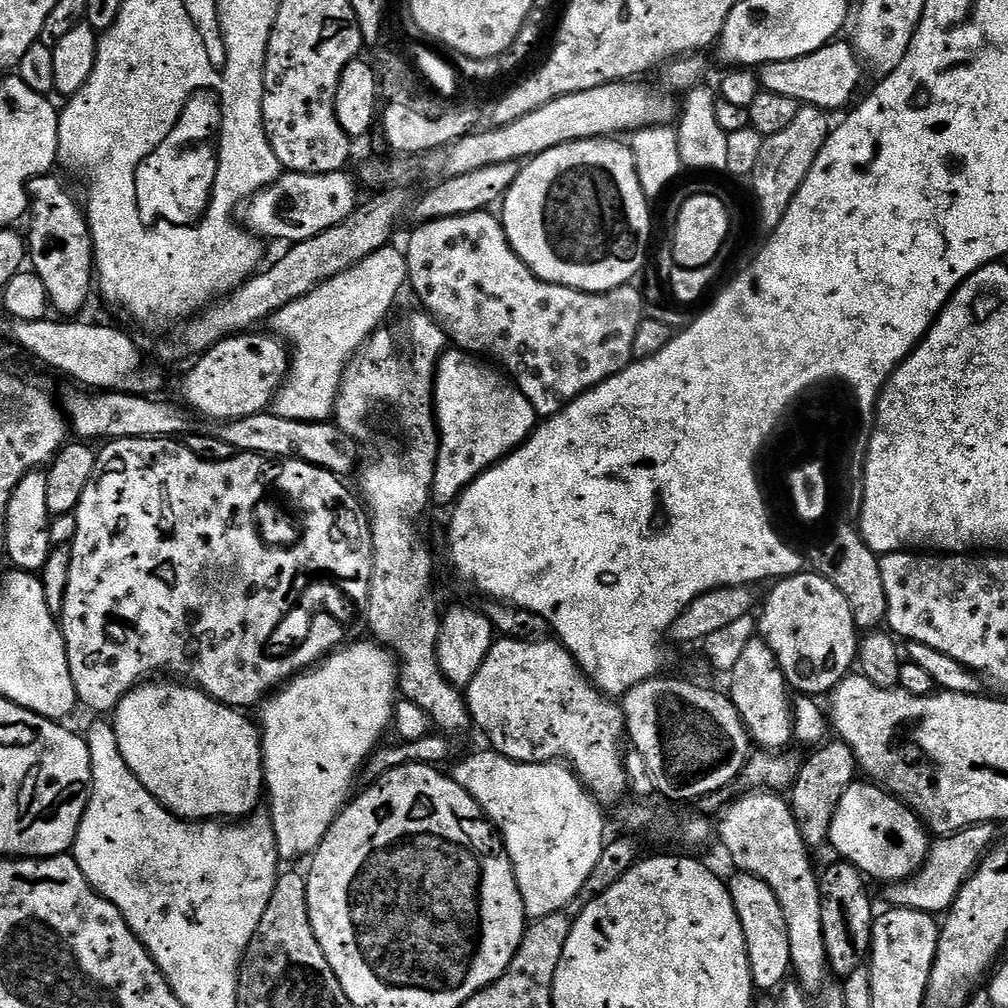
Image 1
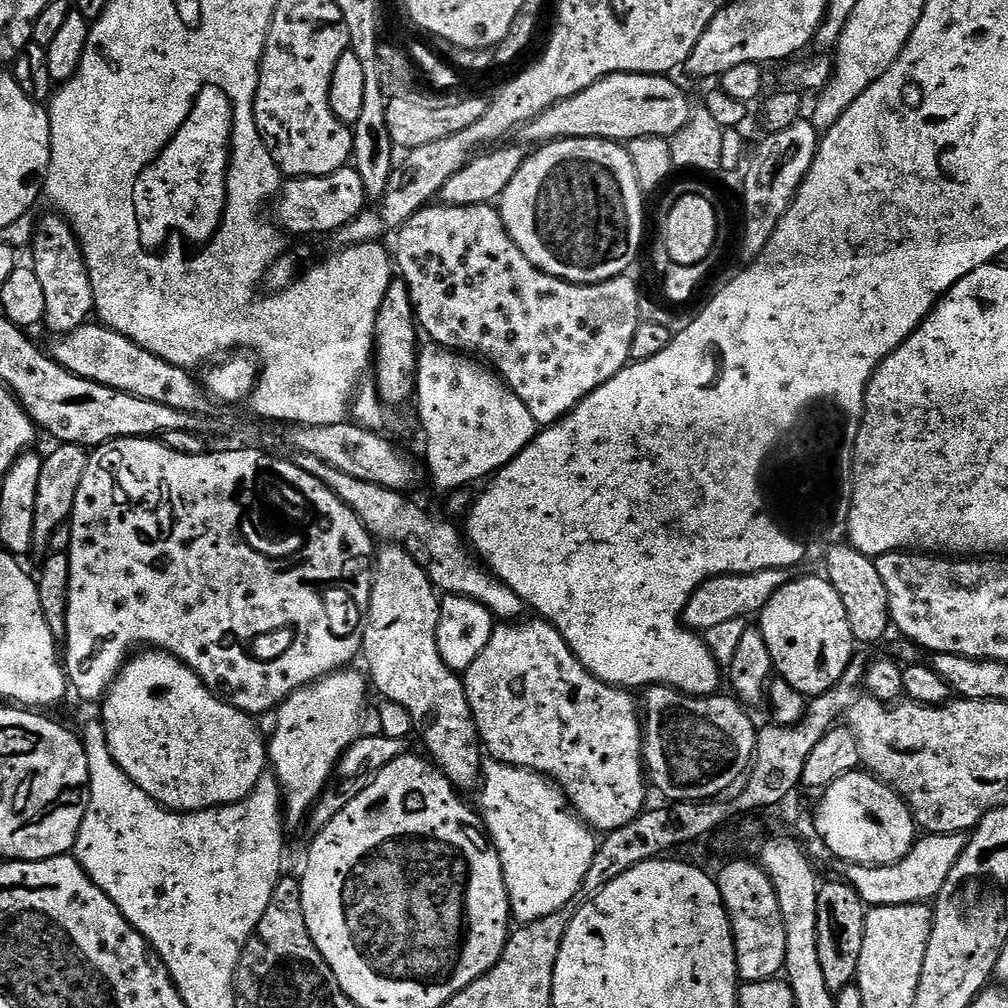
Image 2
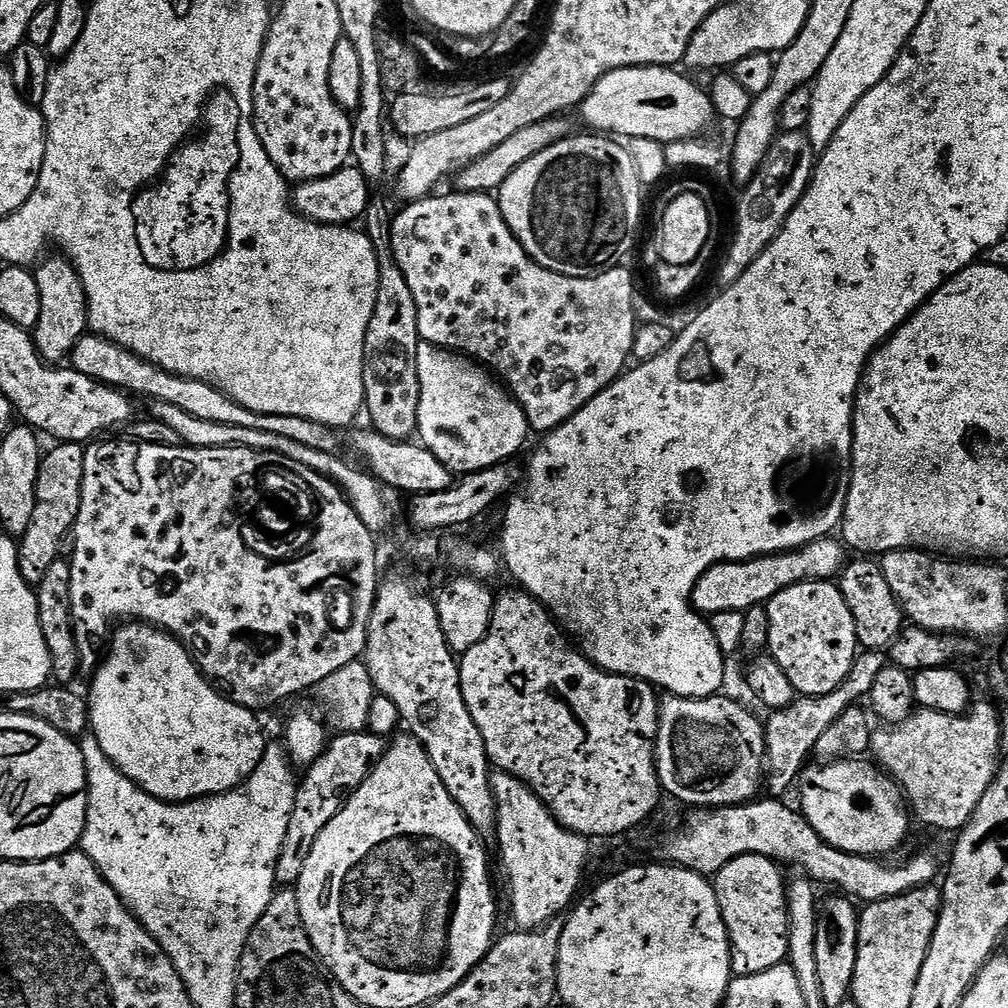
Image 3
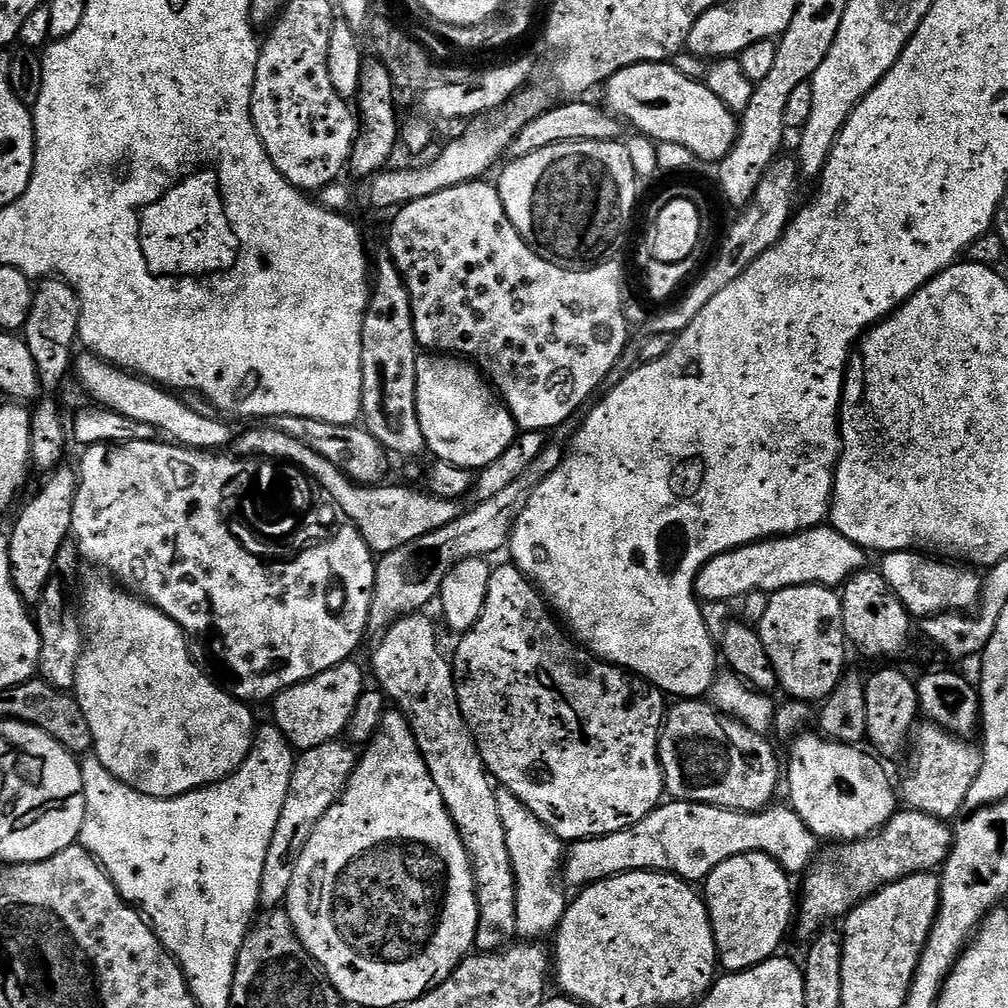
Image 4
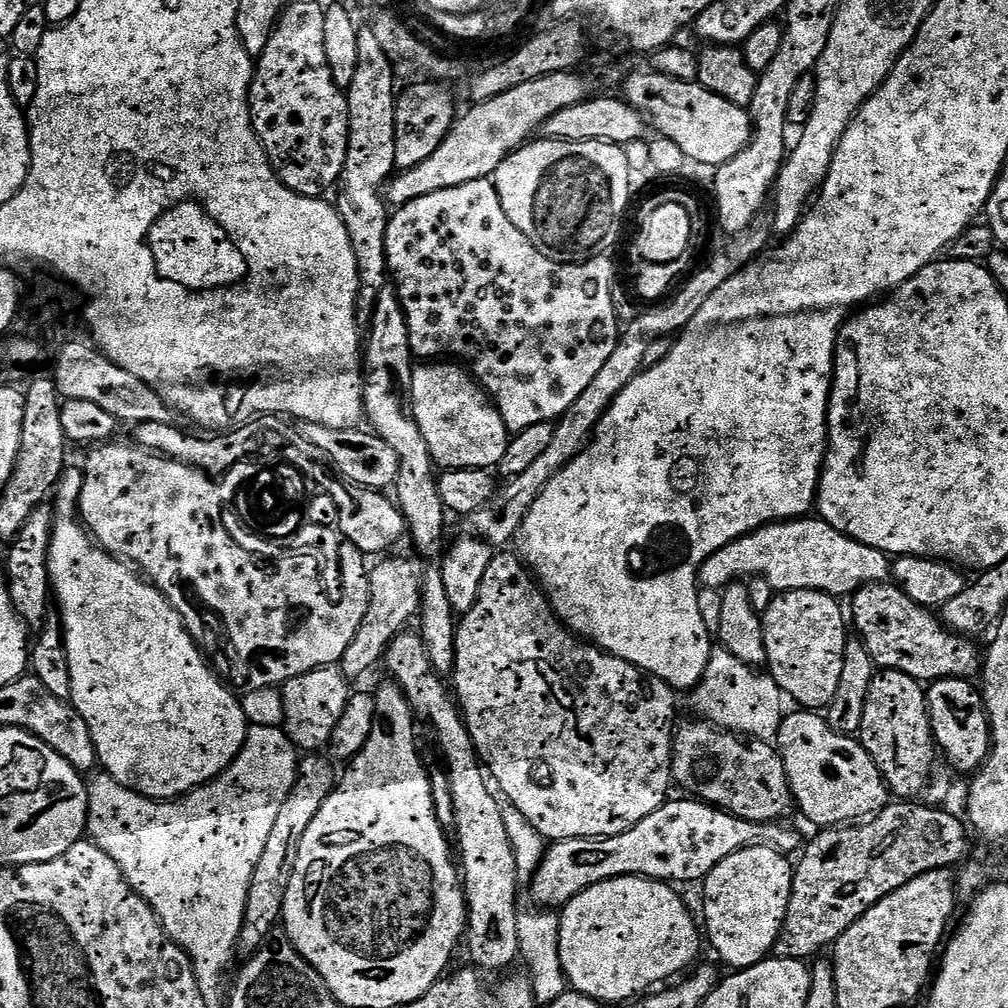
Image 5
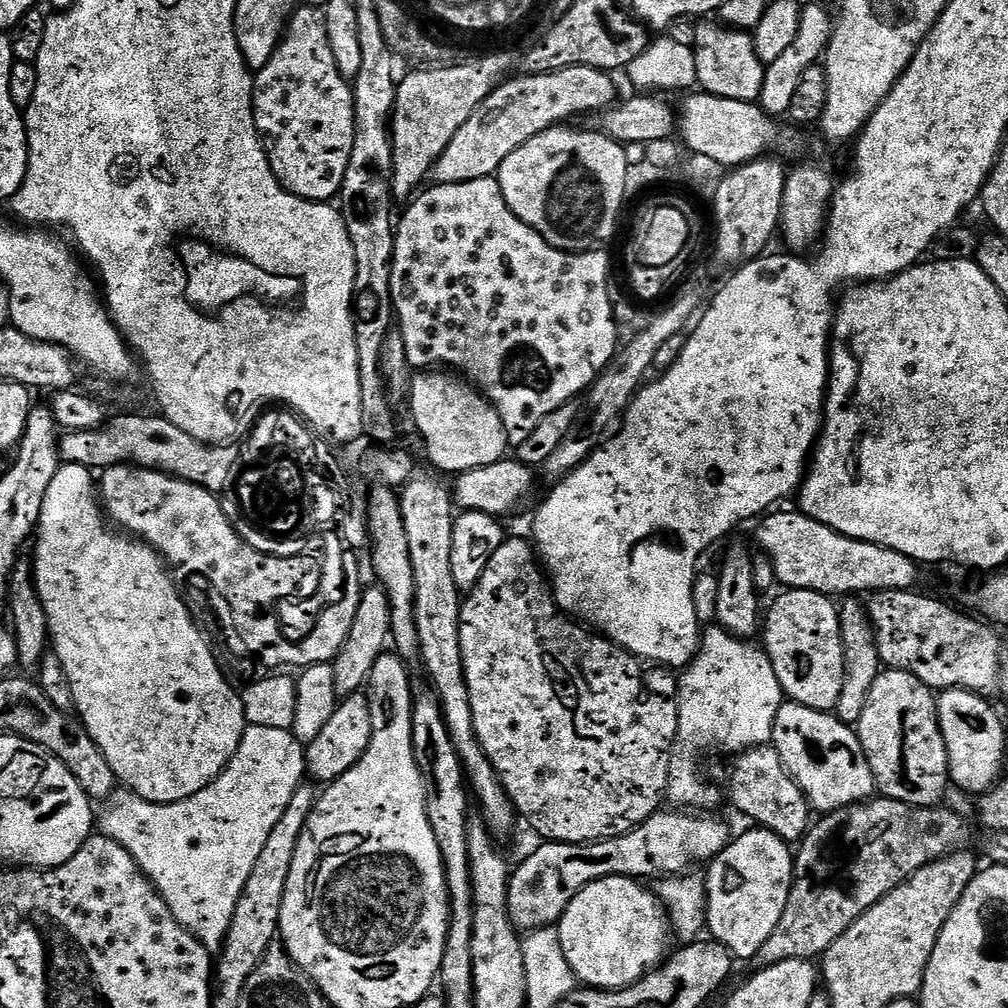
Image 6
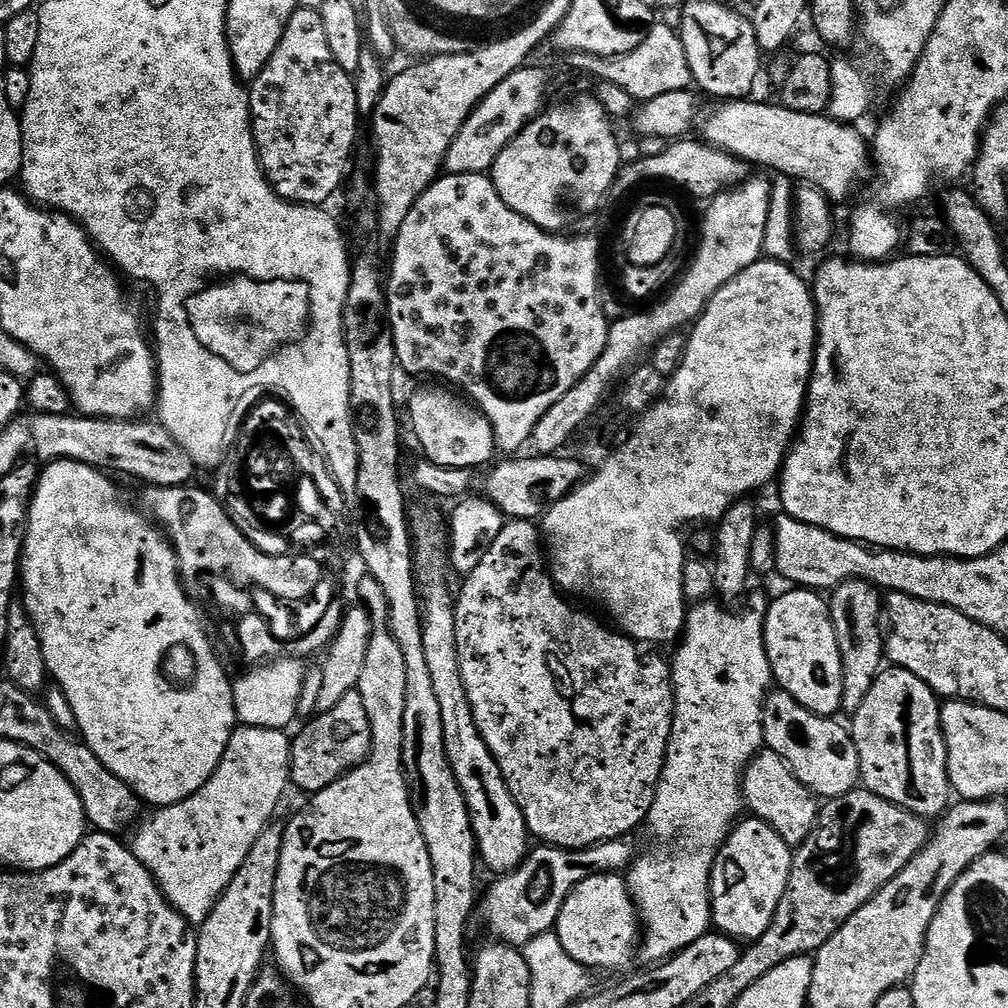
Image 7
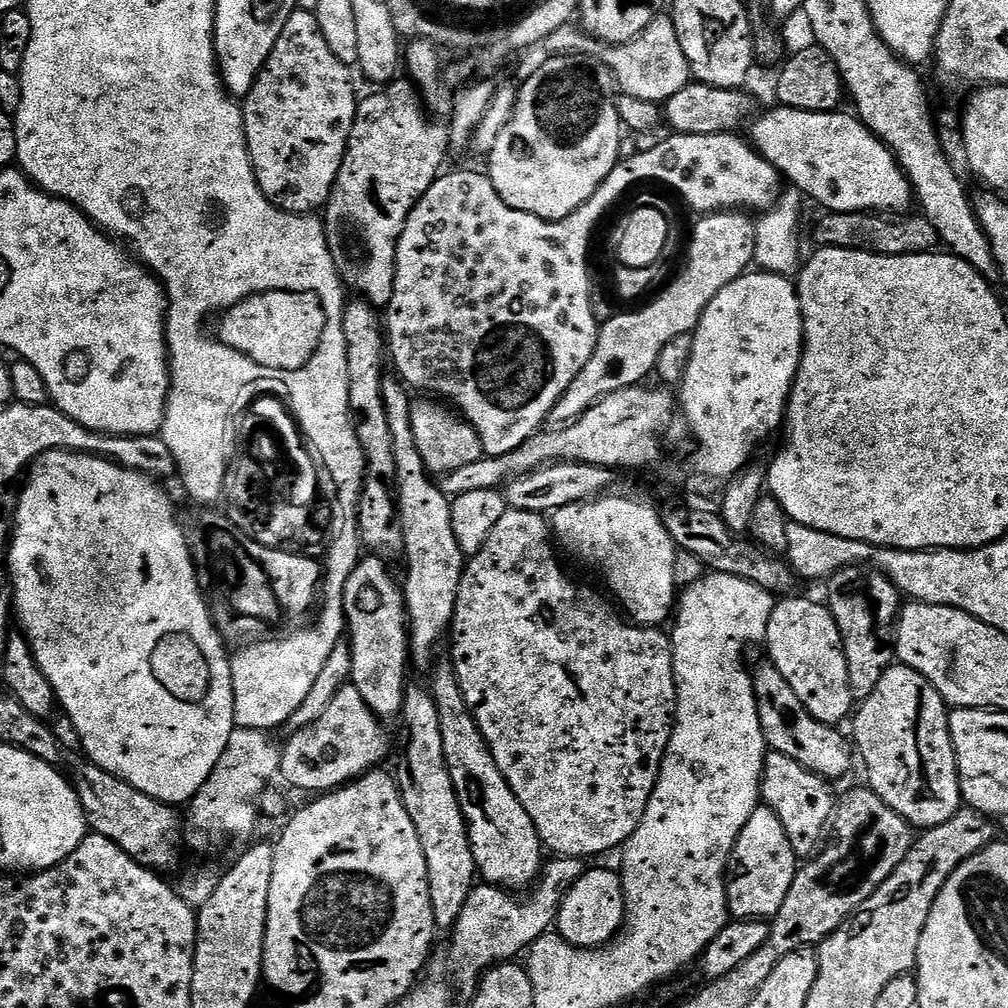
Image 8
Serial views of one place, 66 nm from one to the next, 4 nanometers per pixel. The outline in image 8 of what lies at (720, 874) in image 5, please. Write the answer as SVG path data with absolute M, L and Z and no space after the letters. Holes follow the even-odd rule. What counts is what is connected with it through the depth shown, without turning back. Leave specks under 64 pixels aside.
M767 806L756 808L746 821L746 826L742 826L742 834L738 834L738 842L734 842L734 850L728 859L724 889L729 917L771 921L778 910L782 910L786 894L790 894L797 867L796 851L790 846L790 838L778 814L774 814L774 810Z

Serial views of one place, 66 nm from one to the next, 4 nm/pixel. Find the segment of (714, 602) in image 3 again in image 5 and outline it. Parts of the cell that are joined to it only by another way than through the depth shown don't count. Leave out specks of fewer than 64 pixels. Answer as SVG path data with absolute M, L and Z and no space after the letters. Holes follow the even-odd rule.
M819 518L778 520L775 524L767 524L758 530L748 532L741 540L730 542L722 546L722 550L710 554L708 561L700 568L698 580L701 585L722 590L726 585L741 578L753 576L766 578L777 593L810 590L824 592L828 596L837 598L848 598L855 593L856 589L863 588L866 584L885 583L890 576L890 557L887 552L879 552L876 548L851 540L849 536L834 530L834 526Z

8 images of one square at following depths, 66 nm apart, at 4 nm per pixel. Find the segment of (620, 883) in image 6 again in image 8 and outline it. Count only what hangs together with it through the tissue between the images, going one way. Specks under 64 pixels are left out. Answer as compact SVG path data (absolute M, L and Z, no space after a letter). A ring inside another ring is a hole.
M589 867L564 894L555 931L576 948L599 948L619 933L624 923L624 891L619 875L608 868Z

